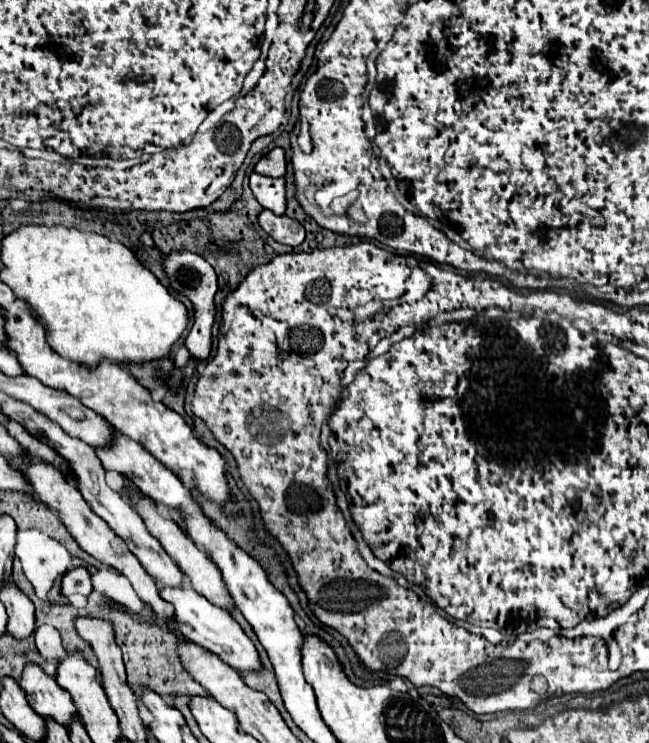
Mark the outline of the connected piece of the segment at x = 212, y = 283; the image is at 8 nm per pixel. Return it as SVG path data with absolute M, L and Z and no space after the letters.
M174 251L174 253L166 255L164 271L168 275L172 291L188 297L192 301L192 307L194 307L194 325L192 325L190 333L186 335L184 345L186 345L192 359L196 359L196 361L208 359L210 347L212 347L212 335L210 333L212 333L214 315L216 315L216 305L214 305L214 295L218 291L216 273L214 273L212 265L206 259L202 259L196 253L190 253L190 251Z

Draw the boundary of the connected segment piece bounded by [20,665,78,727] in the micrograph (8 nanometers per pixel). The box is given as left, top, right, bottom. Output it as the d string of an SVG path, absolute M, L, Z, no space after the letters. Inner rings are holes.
M26 665L20 687L26 691L26 699L30 707L40 715L54 719L56 723L68 727L74 721L74 715L78 715L78 709L70 695L58 687L56 679L46 675L38 665Z

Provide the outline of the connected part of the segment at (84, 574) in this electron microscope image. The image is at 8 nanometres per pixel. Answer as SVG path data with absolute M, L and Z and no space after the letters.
M76 567L74 571L70 571L62 577L62 595L70 597L74 593L80 593L80 595L90 595L92 593L90 575L84 567Z

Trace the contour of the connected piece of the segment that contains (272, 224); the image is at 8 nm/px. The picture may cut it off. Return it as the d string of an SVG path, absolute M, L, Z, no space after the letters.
M266 209L260 213L260 227L268 235L272 235L278 243L292 245L292 247L298 247L306 237L300 221L290 219L286 215L274 215L272 211L266 211Z

